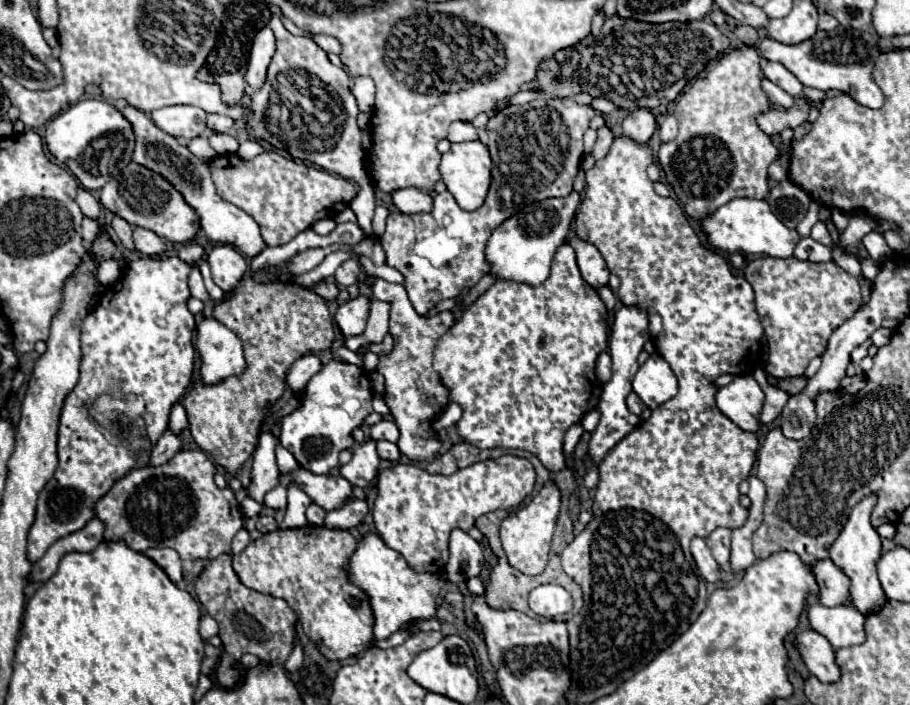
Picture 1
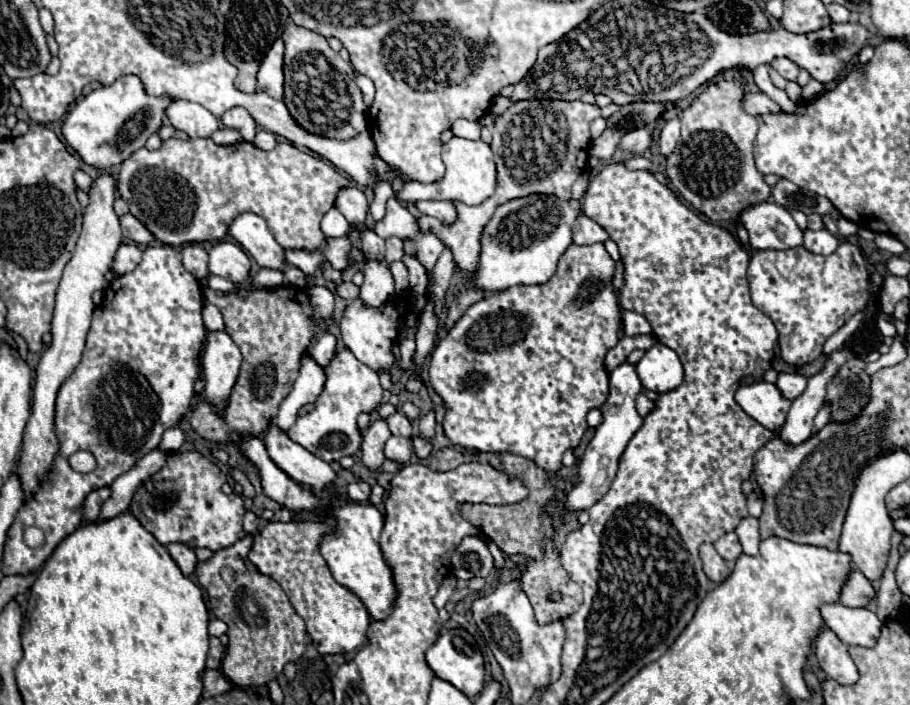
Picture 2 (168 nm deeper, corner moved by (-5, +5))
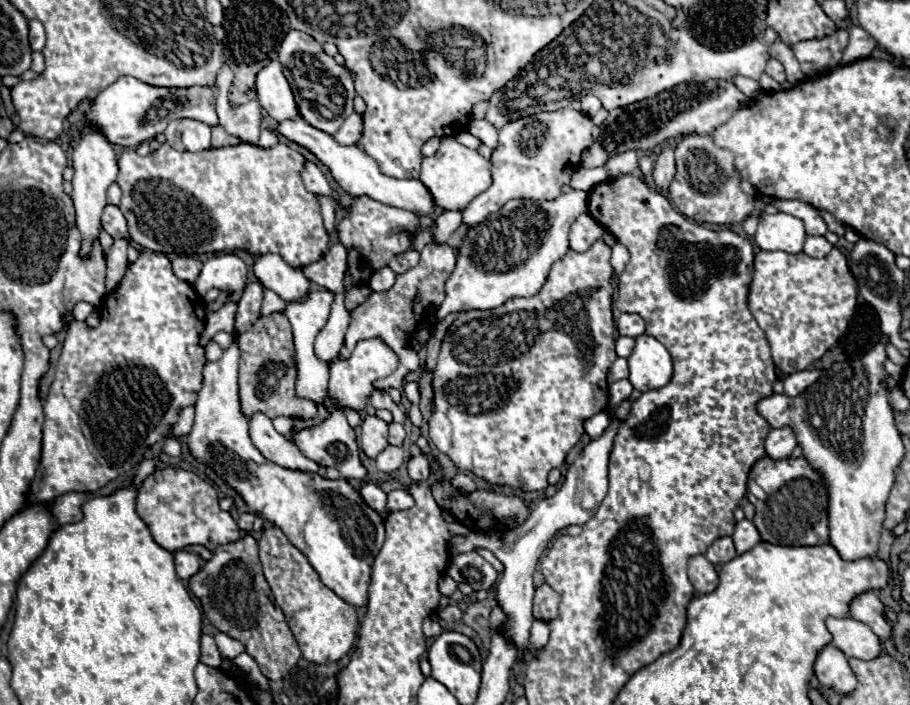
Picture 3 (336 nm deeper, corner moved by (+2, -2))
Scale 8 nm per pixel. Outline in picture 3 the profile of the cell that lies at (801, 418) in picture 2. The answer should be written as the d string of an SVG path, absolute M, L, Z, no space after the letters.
M791 428L771 430L769 436L765 438L765 452L773 460L789 458L789 454L793 452L795 446L797 446L797 438L795 438L795 432Z

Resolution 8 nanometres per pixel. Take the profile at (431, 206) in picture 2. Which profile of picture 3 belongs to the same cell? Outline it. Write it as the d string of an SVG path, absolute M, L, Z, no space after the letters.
M441 212L435 216L433 224L433 242L445 244L449 236L463 224L463 214L461 212Z

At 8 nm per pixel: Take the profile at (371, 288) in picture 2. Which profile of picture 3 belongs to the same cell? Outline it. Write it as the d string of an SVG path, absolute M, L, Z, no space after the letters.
M389 266L375 270L373 276L371 276L371 280L369 280L369 286L371 286L373 292L389 290L393 284L395 284L395 272Z

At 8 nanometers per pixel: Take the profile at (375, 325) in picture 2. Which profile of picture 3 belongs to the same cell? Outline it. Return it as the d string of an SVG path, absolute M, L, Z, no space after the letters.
M429 242L421 250L421 262L415 268L407 270L405 274L399 274L397 282L393 284L391 290L373 292L363 304L359 304L351 312L351 324L349 324L349 330L345 336L345 344L339 352L339 358L351 356L355 344L363 338L375 338L375 336L383 338L385 344L391 346L395 350L395 354L399 356L399 368L391 376L377 380L374 387L377 390L389 390L389 388L401 390L405 376L409 372L415 372L421 366L417 352L409 344L409 338L411 338L415 326L419 324L419 320L423 318L425 308L427 308L427 312L435 312L439 308L439 304L443 302L443 296L445 296L443 286L445 286L445 280L449 278L449 274L453 272L453 268L455 268L453 248L449 248L447 244L431 244Z

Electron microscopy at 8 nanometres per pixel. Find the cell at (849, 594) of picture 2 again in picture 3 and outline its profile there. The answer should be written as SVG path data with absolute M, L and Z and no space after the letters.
M865 592L851 602L851 618L867 624L883 642L891 638L893 622L885 616L885 606L875 592Z

